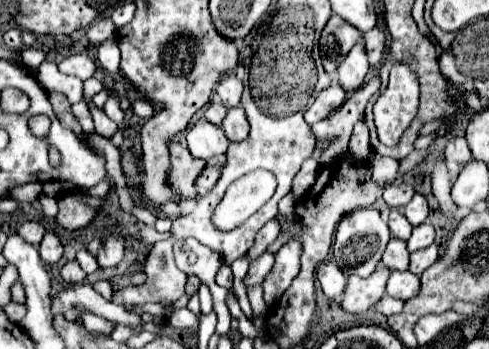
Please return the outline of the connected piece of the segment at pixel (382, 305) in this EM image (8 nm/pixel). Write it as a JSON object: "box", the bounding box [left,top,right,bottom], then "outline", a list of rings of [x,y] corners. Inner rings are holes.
{"box":[376,295,404,317],"outline":[[[384,295],[384,297],[376,303],[376,309],[378,309],[382,315],[386,315],[386,317],[400,313],[402,307],[404,307],[404,301],[398,301],[398,299],[390,297],[390,295]]]}

